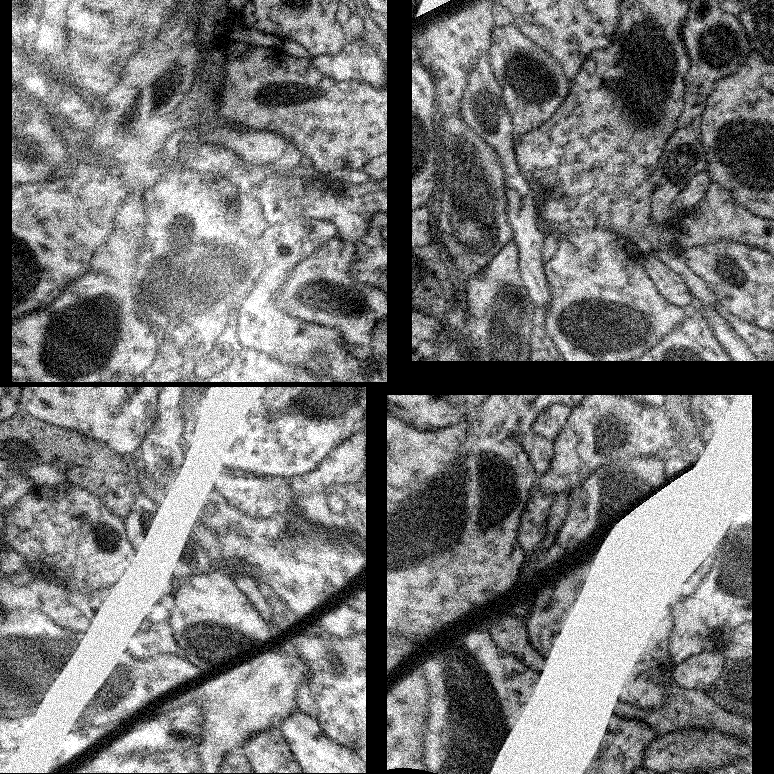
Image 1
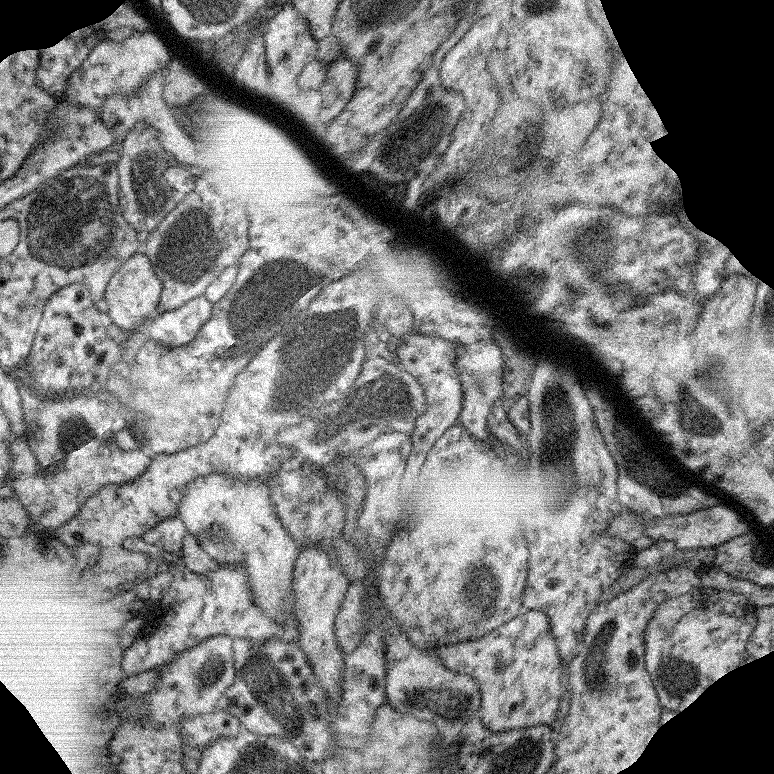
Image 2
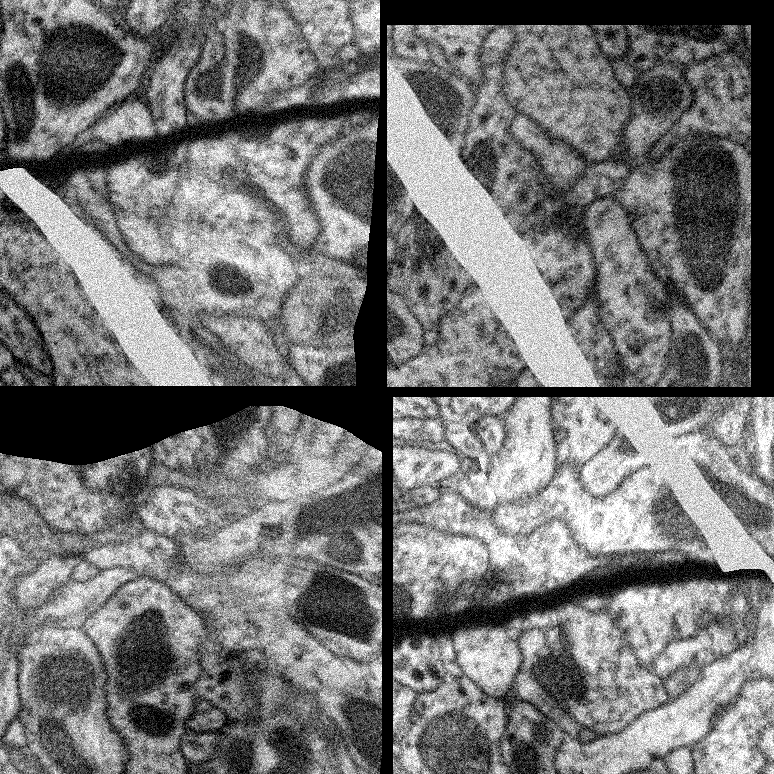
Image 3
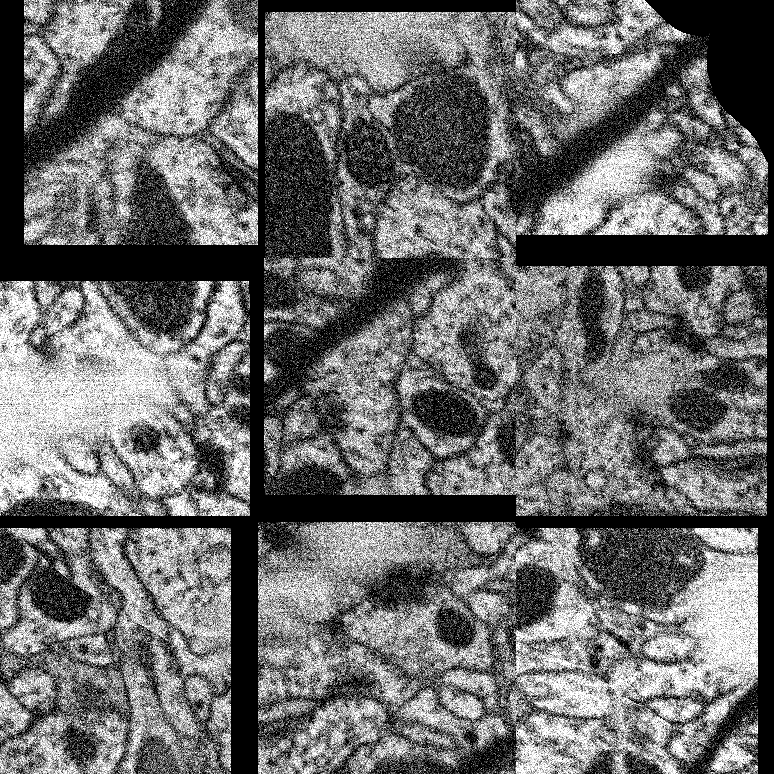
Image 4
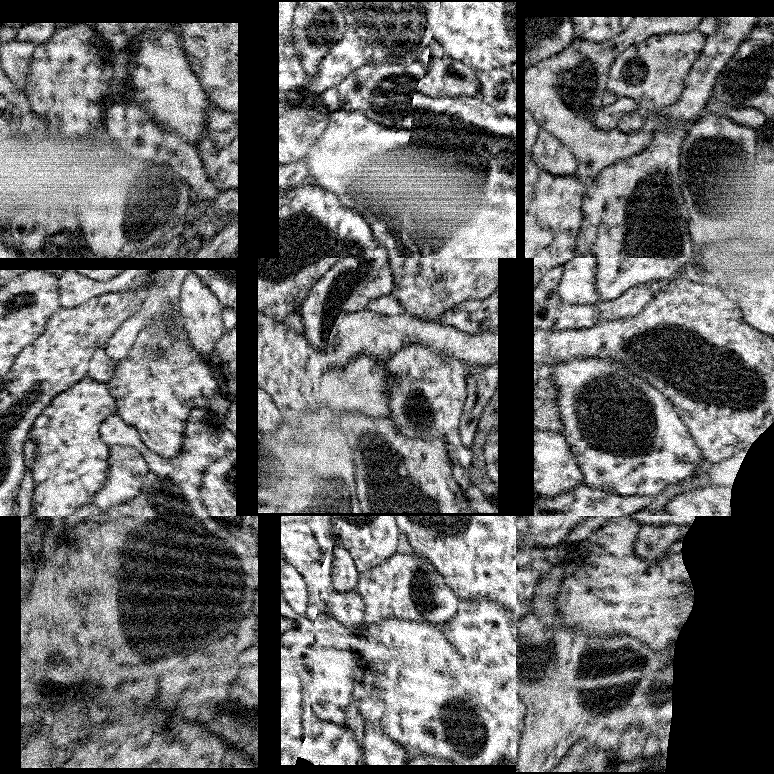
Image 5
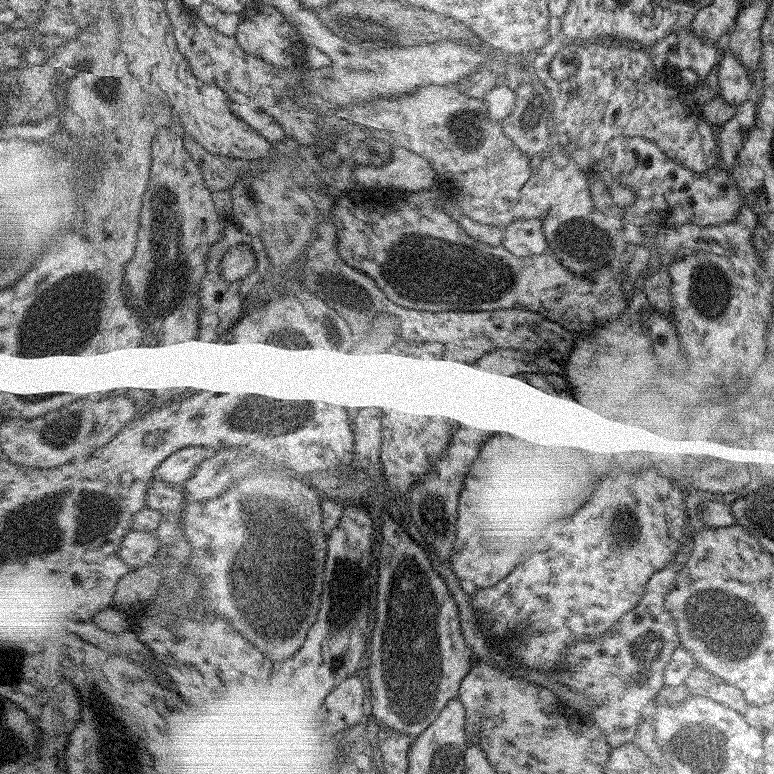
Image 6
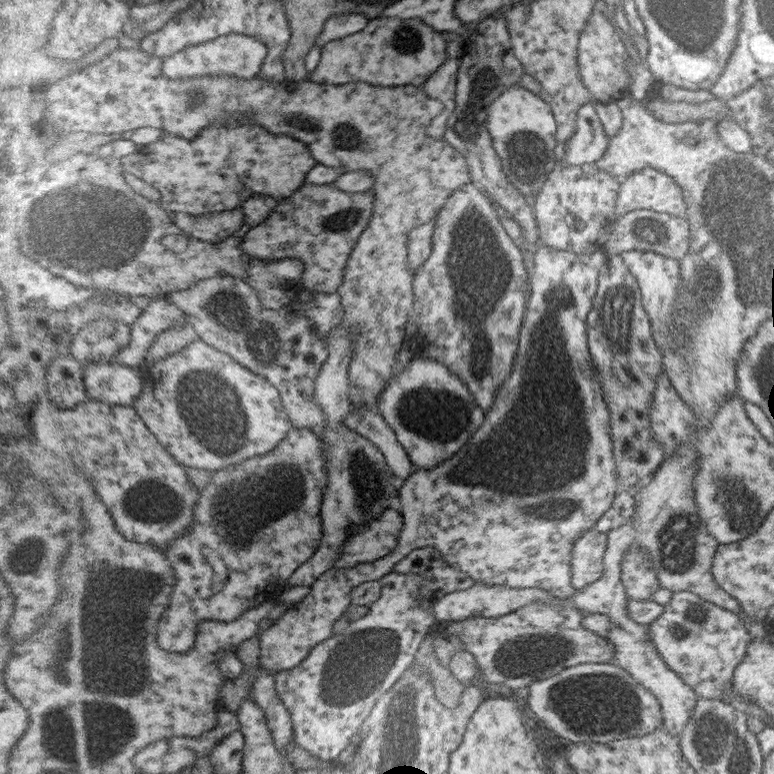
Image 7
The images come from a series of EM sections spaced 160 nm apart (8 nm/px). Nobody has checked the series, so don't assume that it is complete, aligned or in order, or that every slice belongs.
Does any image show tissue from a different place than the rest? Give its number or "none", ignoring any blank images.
none

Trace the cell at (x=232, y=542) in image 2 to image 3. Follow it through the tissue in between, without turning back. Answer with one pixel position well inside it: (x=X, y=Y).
(x=528, y=461)

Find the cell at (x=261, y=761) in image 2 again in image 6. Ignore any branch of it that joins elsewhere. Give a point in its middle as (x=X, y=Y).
(x=711, y=745)

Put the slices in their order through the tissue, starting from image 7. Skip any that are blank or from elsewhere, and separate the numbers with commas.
7, 5, 4, 1, 6, 3, 2

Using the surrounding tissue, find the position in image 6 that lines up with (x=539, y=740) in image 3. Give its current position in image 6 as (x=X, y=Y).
(x=518, y=113)

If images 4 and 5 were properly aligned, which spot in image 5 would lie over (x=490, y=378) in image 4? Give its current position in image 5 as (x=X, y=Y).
(x=359, y=246)

